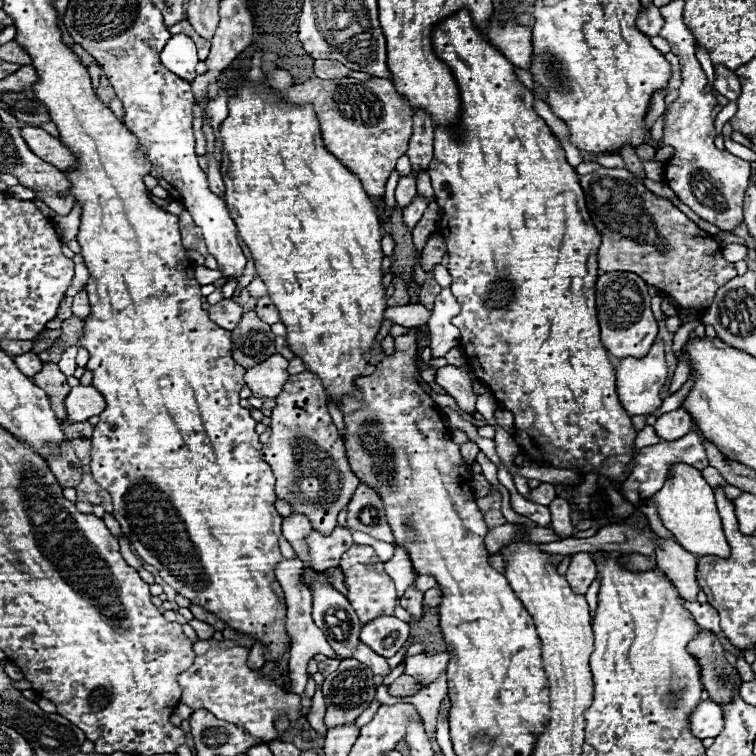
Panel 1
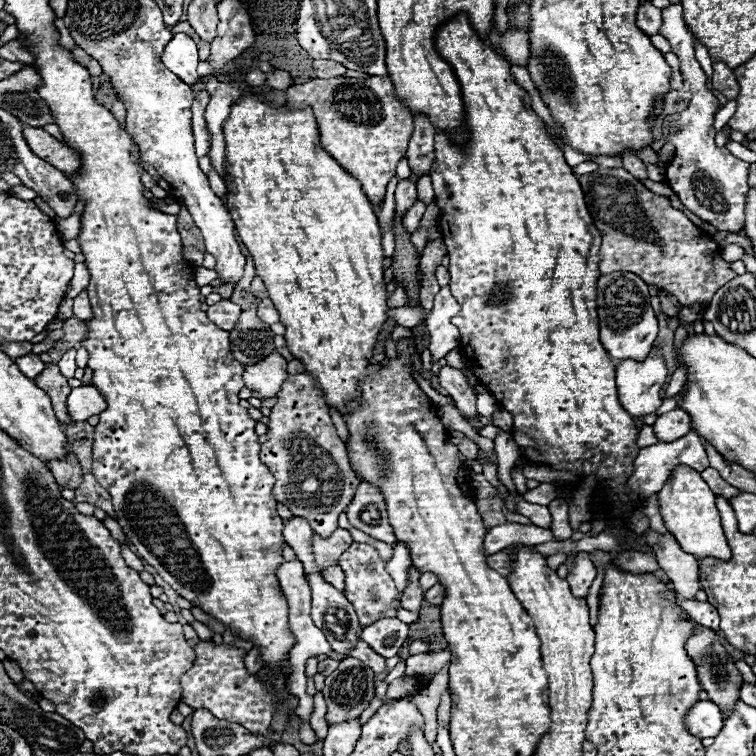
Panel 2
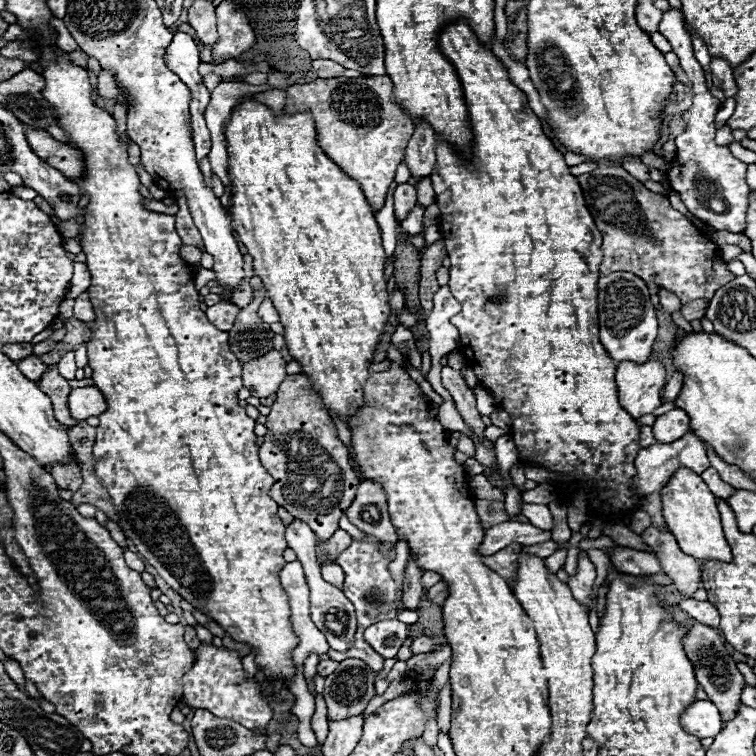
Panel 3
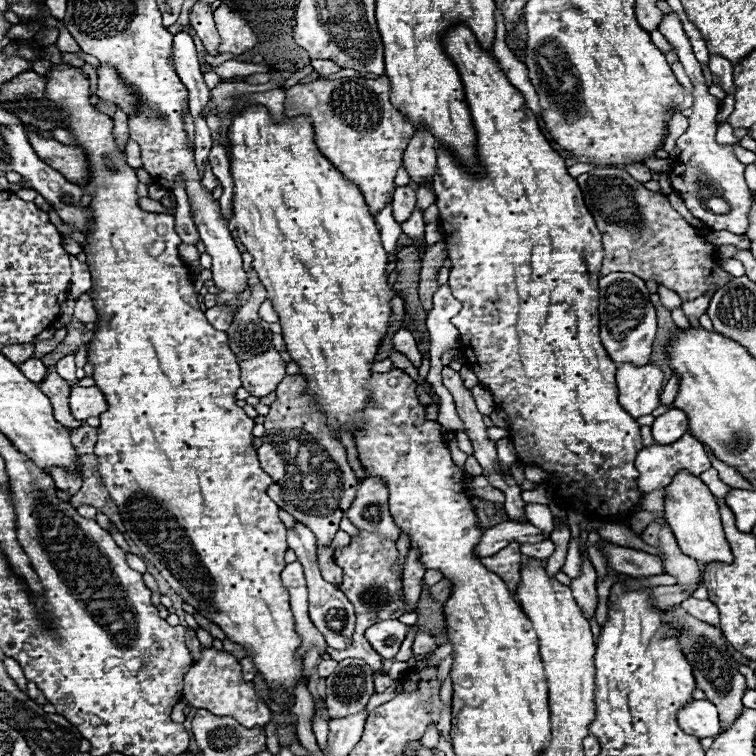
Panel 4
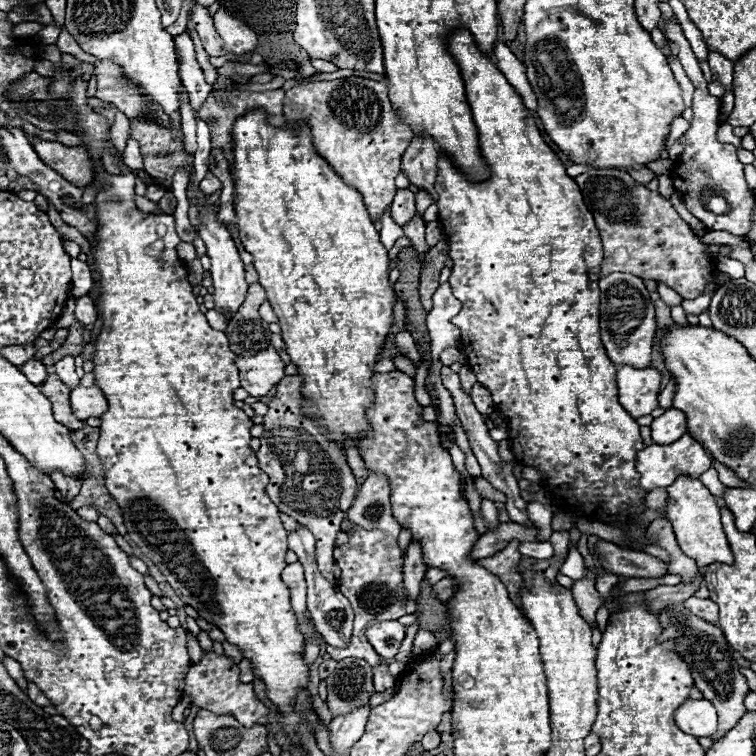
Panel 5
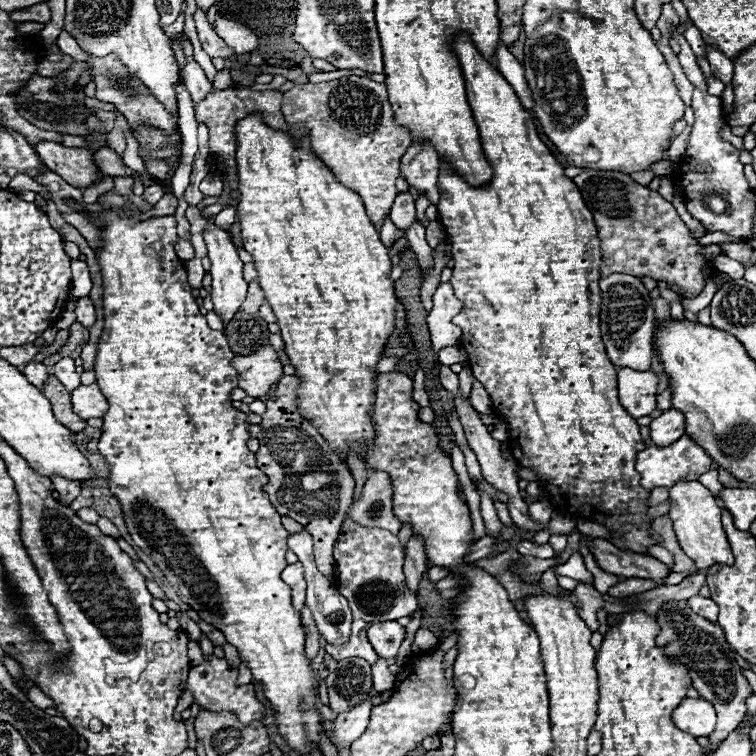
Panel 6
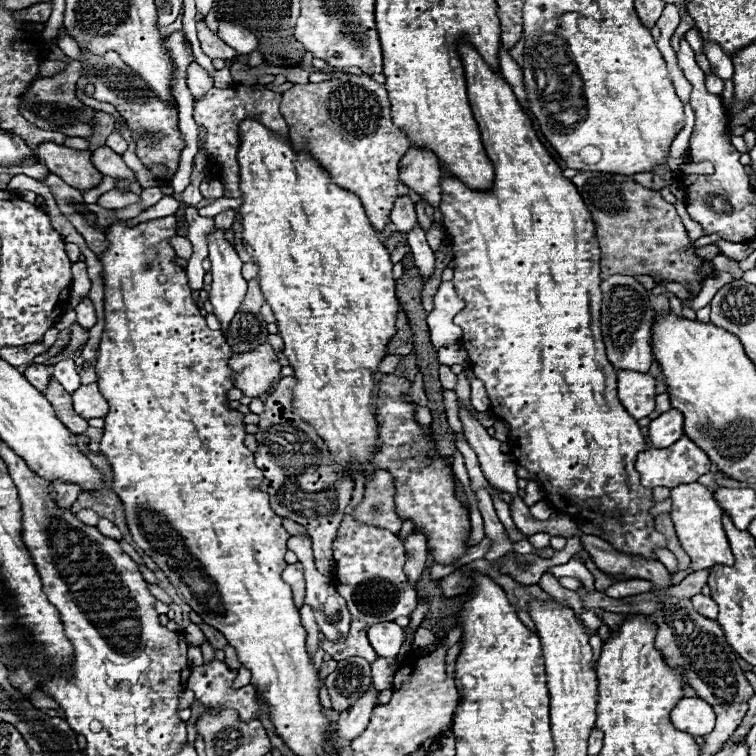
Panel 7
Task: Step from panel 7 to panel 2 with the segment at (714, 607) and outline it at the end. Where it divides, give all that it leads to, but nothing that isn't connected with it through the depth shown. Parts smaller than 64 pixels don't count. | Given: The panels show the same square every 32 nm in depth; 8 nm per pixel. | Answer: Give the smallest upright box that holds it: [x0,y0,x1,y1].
[680,600,718,632]

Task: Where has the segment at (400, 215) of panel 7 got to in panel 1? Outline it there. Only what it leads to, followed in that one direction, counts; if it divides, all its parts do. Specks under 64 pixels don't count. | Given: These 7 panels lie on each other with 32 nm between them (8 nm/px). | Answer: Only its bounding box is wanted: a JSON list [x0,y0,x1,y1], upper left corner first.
[396,176,416,210]

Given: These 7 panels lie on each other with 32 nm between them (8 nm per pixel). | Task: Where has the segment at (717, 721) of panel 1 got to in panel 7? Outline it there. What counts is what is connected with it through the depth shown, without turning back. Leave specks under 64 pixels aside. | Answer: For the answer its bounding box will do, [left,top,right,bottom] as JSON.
[670,698,714,736]

